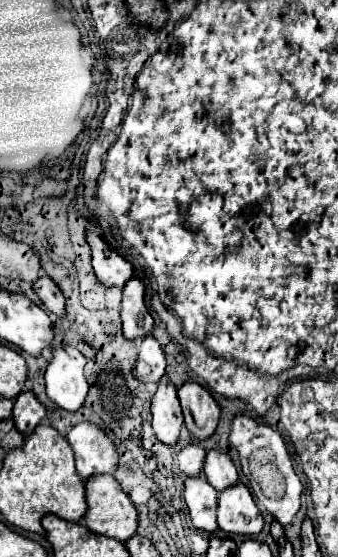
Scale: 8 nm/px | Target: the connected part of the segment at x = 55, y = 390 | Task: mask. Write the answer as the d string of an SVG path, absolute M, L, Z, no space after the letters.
M55 347L45 369L45 387L49 399L67 411L77 411L85 403L89 385L83 377L85 357L75 347Z

